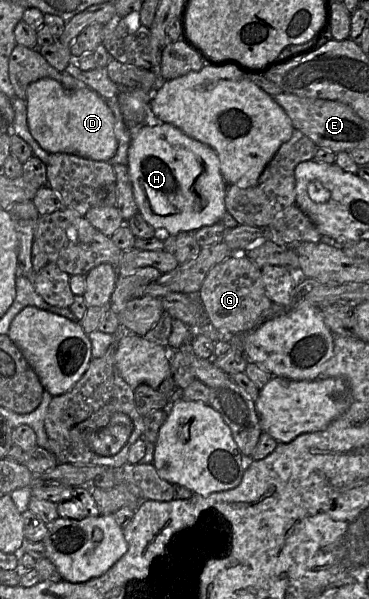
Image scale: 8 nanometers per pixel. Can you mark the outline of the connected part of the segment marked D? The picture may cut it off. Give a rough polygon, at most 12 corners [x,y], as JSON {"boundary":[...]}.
{"boundary":[[28,85],[29,131],[49,154],[105,162],[114,114],[91,88]]}

